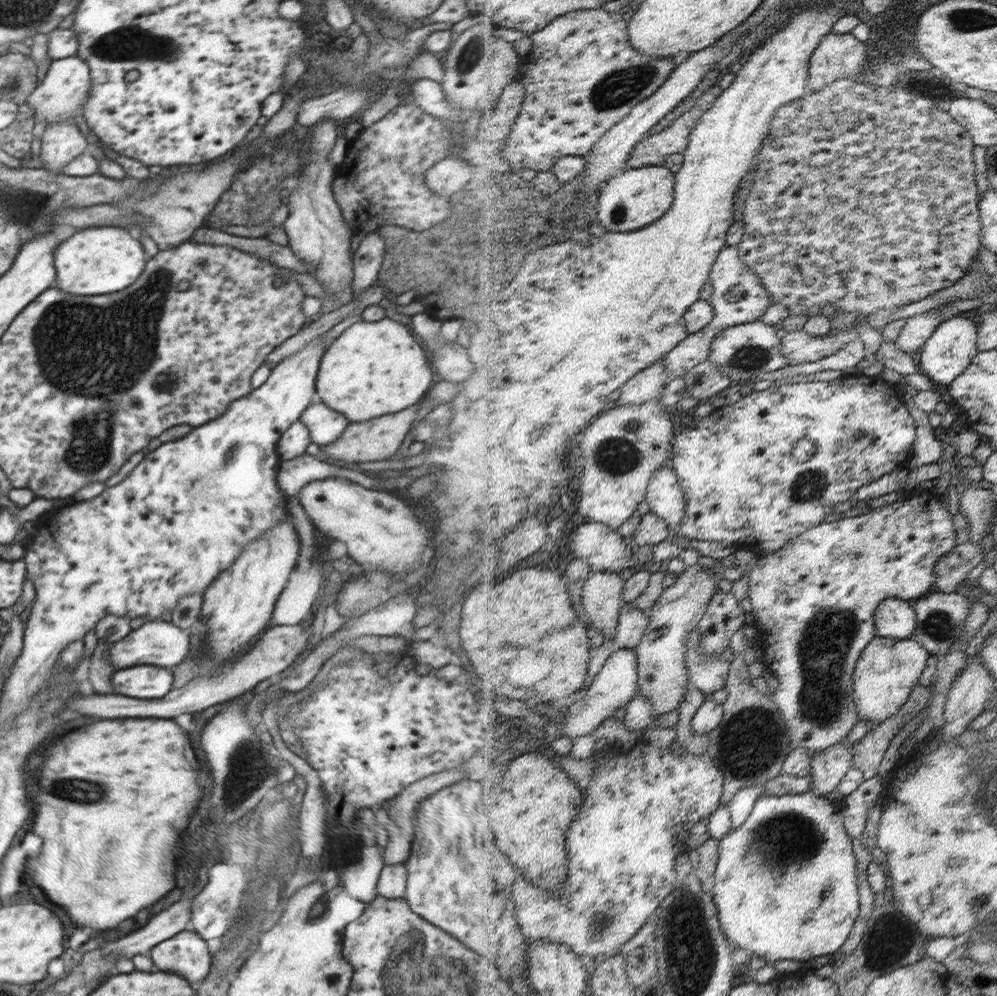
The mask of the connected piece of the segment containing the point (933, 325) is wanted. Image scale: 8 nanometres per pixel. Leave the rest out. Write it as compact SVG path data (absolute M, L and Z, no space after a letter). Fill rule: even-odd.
M929 311L910 317L897 340L899 348L913 356L919 356L928 338L932 337L932 333L936 331L938 324L942 321L942 317L930 314Z

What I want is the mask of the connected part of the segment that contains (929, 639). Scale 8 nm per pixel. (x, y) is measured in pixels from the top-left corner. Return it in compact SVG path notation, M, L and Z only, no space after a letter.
M933 590L924 598L917 600L915 606L918 611L918 629L914 638L926 646L926 650L939 659L946 656L953 646L960 646L966 636L966 618L970 615L972 602L967 593L942 594Z

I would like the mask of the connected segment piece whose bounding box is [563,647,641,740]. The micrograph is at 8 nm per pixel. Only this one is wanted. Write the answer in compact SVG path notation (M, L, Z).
M620 647L606 662L596 682L592 684L586 698L577 699L577 705L570 708L564 723L565 736L573 740L581 740L593 734L604 724L604 721L617 715L618 710L629 706L632 699L640 691L639 652L636 649Z

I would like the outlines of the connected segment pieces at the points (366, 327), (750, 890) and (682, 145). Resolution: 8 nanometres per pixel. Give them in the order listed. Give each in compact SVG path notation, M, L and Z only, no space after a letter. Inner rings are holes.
M388 317L352 324L330 344L320 360L316 395L324 405L341 412L352 423L418 404L432 386L434 369L428 351L414 338L408 325Z
M778 789L758 798L750 818L735 831L730 832L721 842L720 862L717 868L715 899L721 916L722 929L726 931L728 940L735 950L746 950L754 956L764 956L767 963L776 960L797 959L807 961L816 956L829 956L843 949L861 918L861 885L859 884L859 862L855 852L855 839L850 836L845 822L845 814L841 802L828 800L825 795L819 795L814 790L806 793L787 794Z
M713 86L704 94L704 98L696 104L694 110L684 114L680 120L677 120L664 132L642 141L635 149L629 168L662 166L667 162L670 155L688 151L694 130L696 130L706 112L710 111L718 102L724 91L725 89L722 86Z

